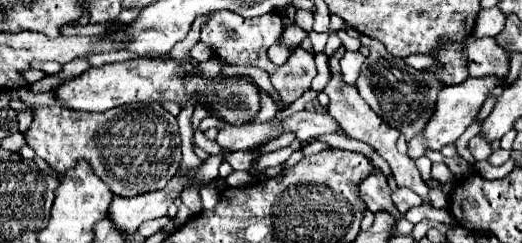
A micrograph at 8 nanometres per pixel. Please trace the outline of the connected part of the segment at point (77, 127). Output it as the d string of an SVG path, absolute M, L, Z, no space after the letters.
M133 103L103 113L73 111L61 105L35 107L25 143L57 173L71 169L79 159L87 159L95 175L119 197L163 189L177 173L181 157L177 119L159 103Z

